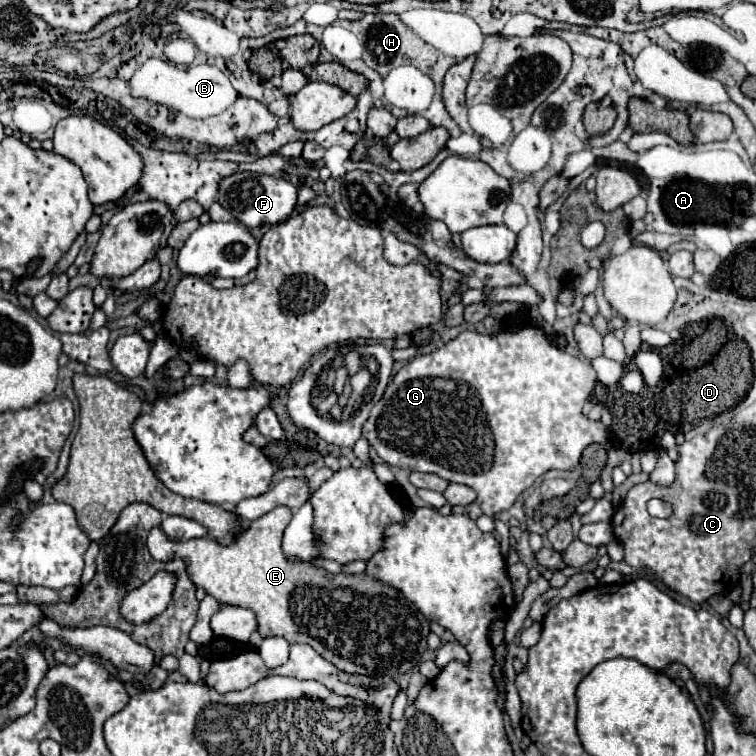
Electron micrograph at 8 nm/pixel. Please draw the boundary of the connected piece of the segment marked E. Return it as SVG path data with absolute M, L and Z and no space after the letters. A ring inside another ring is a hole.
M277 507L269 511L265 517L251 521L247 529L241 529L233 543L221 545L217 539L189 539L189 541L173 541L165 535L161 527L153 527L147 537L147 547L153 559L171 561L183 559L187 563L189 577L197 587L203 587L209 595L213 595L223 605L247 607L257 615L259 633L263 637L281 635L289 643L307 643L311 645L325 661L333 663L339 671L359 673L359 675L389 675L397 677L409 669L413 669L421 661L421 653L427 649L429 621L425 615L409 603L409 599L397 591L395 587L361 575L345 575L345 573L329 573L321 567L315 567L309 561L301 561L297 557L287 557L281 549L281 535L285 525L291 521L291 509Z

